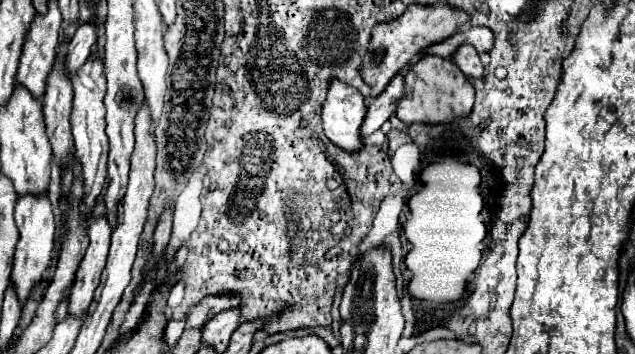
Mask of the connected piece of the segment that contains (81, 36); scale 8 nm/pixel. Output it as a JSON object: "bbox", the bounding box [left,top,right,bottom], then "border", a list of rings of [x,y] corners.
{"bbox":[66,20,98,76],"border":[[[96,20],[84,22],[84,24],[78,26],[78,30],[72,36],[72,40],[68,44],[68,50],[66,50],[66,68],[68,68],[70,76],[88,60],[90,50],[96,44],[96,38],[98,38]]]}

